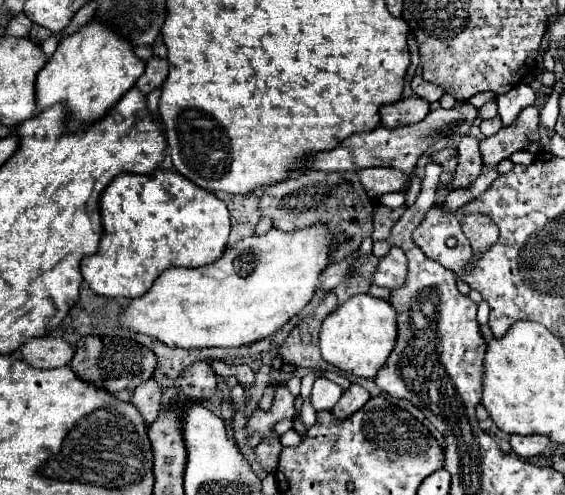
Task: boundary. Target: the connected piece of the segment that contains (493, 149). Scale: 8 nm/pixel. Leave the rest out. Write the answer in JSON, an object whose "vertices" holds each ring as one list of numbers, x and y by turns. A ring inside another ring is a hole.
{"vertices":[[528,106,520,112,514,126,502,128,496,136,484,138,480,142,482,164,486,168,496,168,500,160,510,158,510,154,524,150,528,140,540,140,538,134,538,108]]}

